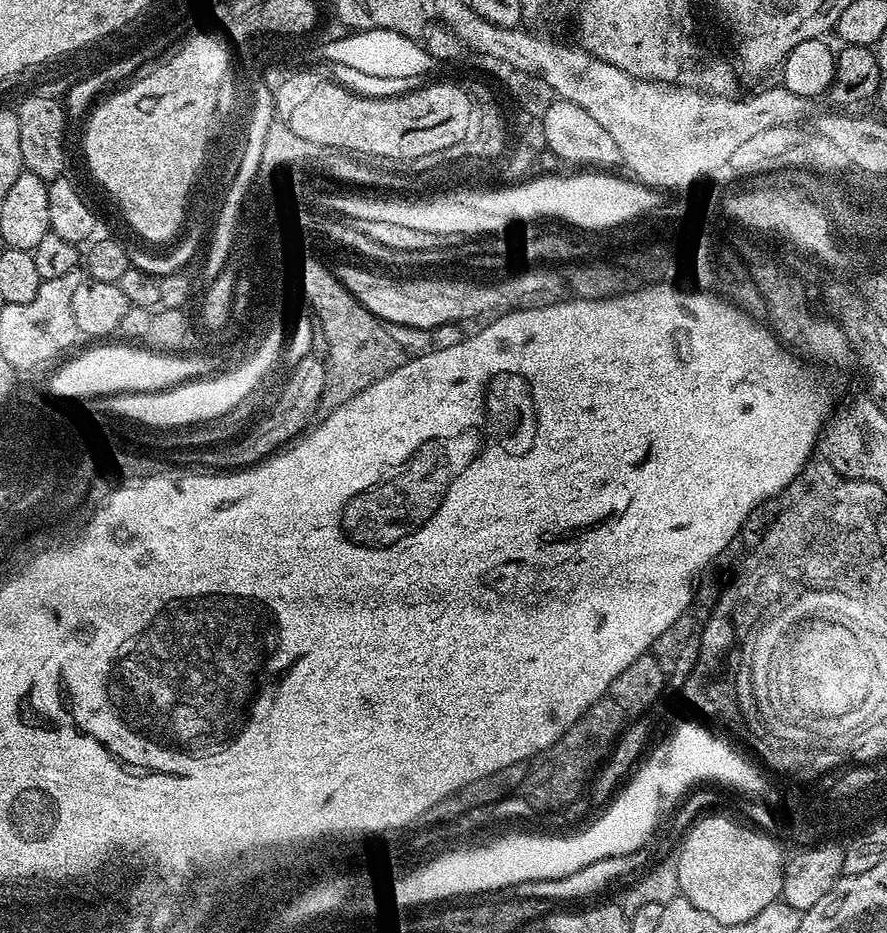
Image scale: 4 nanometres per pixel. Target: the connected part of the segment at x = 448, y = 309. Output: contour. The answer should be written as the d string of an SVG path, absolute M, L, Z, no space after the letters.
M350 264L337 266L335 273L364 308L389 325L436 329L448 325L448 322L474 318L479 314L480 307L482 310L486 304L486 296L481 291L480 283L470 280L465 284L463 292L460 288L448 288L444 280L392 280L388 276Z

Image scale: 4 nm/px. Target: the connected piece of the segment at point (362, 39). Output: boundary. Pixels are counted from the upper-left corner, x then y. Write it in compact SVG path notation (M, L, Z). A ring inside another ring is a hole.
M385 28L356 30L348 35L352 36L340 36L325 46L324 56L329 65L351 66L353 70L362 70L362 74L374 74L374 78L424 78L434 63L434 57L427 47L410 36Z

